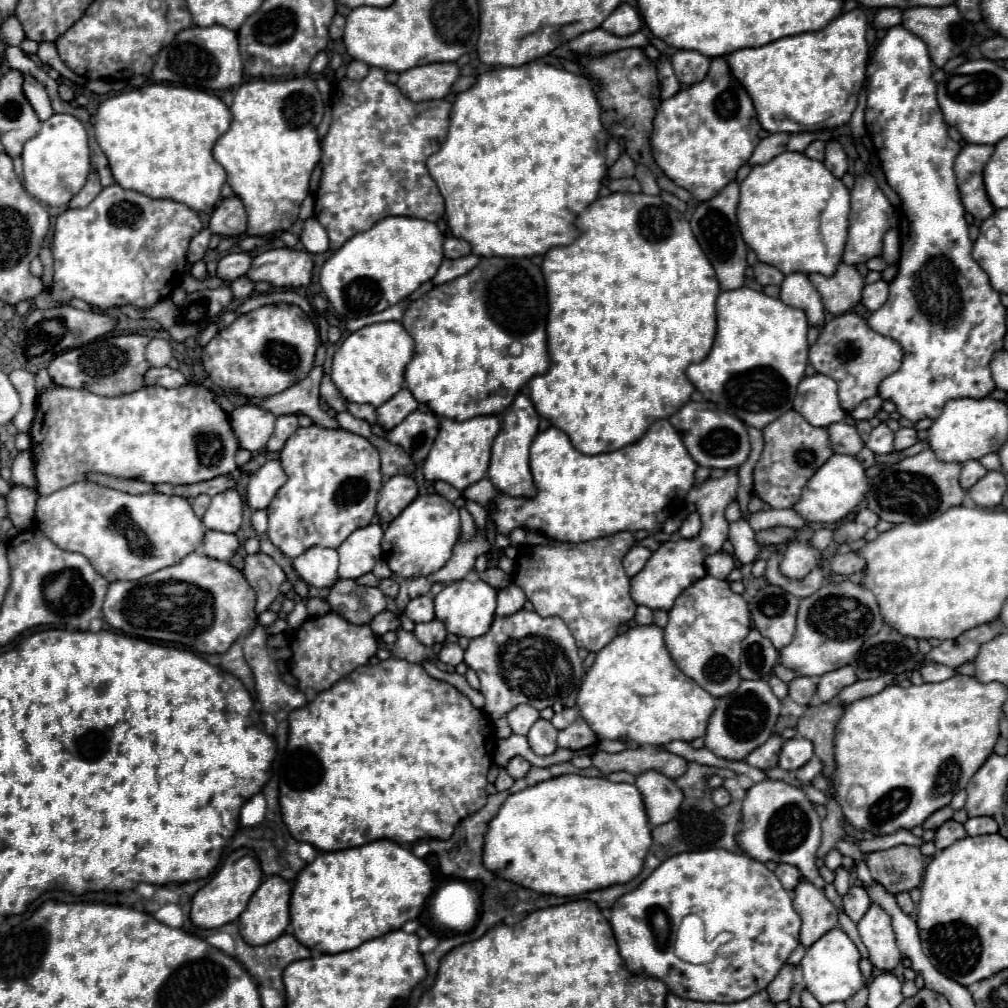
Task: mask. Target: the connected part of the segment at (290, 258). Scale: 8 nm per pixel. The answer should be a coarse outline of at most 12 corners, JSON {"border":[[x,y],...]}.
{"border":[[269,249],[245,273],[275,287],[309,285],[313,261],[299,249]]}

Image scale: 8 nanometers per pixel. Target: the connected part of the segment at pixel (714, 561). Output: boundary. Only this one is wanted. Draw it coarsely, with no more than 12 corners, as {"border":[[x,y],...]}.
{"border":[[719,551],[705,559],[707,573],[727,579],[735,569],[731,555]]}

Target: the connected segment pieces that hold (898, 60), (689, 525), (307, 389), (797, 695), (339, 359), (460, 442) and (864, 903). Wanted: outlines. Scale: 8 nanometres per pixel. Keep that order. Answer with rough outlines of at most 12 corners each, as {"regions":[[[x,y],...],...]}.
{"regions":[[[927,45],[867,65],[901,259],[867,325],[913,423],[987,397],[1007,309],[971,257]],[[691,513],[681,529],[681,537],[695,537],[701,529],[699,513]],[[323,365],[309,377],[251,403],[277,417],[309,415],[315,425],[339,427],[319,407]],[[795,677],[789,699],[809,705],[815,695],[815,679]],[[399,321],[351,333],[331,381],[381,407],[403,387],[413,339]],[[497,415],[441,417],[421,465],[459,491],[489,469]],[[851,887],[843,911],[857,923],[871,907],[865,887]]]}

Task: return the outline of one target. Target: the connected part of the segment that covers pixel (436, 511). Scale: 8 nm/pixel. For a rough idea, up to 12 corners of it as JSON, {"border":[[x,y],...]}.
{"border":[[419,495],[387,527],[383,559],[399,579],[451,557],[459,509]]}

